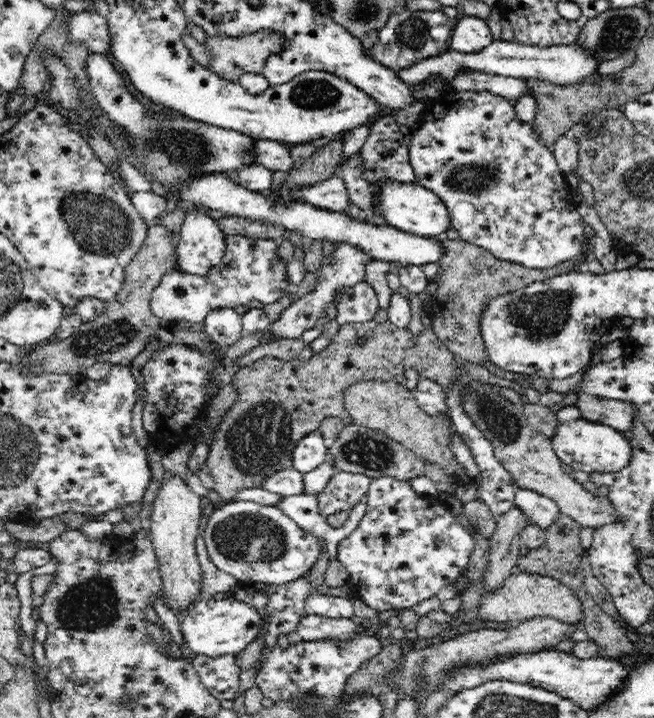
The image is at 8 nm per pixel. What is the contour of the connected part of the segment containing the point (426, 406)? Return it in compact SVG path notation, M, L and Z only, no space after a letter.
M419 379L414 398L422 411L432 416L446 415L450 417L449 407L446 400L446 387L434 382L432 379Z

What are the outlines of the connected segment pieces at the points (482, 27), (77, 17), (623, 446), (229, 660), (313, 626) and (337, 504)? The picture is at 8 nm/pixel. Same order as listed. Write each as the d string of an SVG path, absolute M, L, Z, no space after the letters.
M460 15L455 20L455 28L448 42L452 50L470 53L471 51L482 50L493 40L486 20L474 15Z
M89 11L72 13L65 24L69 43L81 42L90 53L104 53L111 50L108 21L105 16Z
M576 420L560 423L556 434L551 438L553 450L564 464L571 466L574 471L586 473L614 473L625 469L630 464L633 455L631 440L611 426L590 421Z
M198 654L191 664L198 671L203 686L211 696L219 701L237 698L241 670L236 665L236 654Z
M306 613L298 623L297 633L302 641L338 639L347 641L353 639L362 630L357 619L324 618Z
M336 471L323 492L317 495L318 510L325 516L338 511L349 511L364 500L372 480L362 474Z

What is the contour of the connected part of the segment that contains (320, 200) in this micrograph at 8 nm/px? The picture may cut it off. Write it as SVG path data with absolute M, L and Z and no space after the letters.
M340 175L317 182L309 187L280 190L277 195L289 194L293 198L301 198L316 209L328 210L331 213L345 213L352 203L345 182Z

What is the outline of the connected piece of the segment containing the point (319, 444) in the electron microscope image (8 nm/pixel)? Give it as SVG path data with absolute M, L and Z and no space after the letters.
M314 431L302 438L297 449L294 450L293 468L302 474L306 474L319 468L327 459L328 442L323 439L320 432Z

